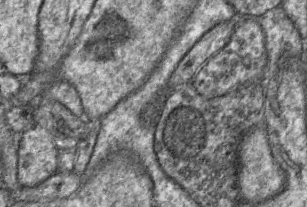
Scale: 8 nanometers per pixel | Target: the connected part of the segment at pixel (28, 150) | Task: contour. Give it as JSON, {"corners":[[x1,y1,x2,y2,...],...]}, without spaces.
{"corners":[[35,121,20,137,18,182,23,187,35,186,58,171,58,149,49,132]]}

